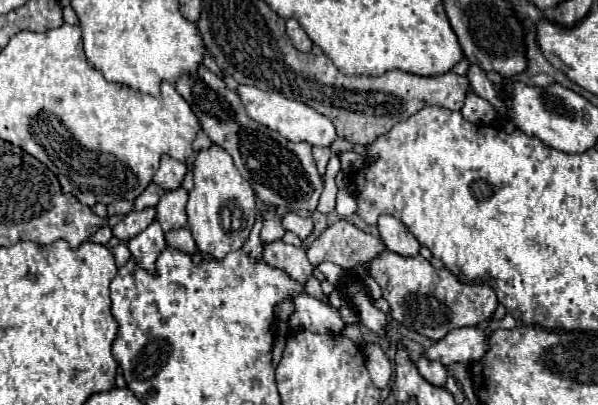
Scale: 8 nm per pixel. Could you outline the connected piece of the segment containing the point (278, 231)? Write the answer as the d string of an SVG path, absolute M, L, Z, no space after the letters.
M267 210L267 212L263 214L263 218L265 218L263 230L261 230L261 240L263 240L263 244L281 240L283 234L285 234L285 230L283 230L283 226L281 226L281 218L275 216L273 210Z

